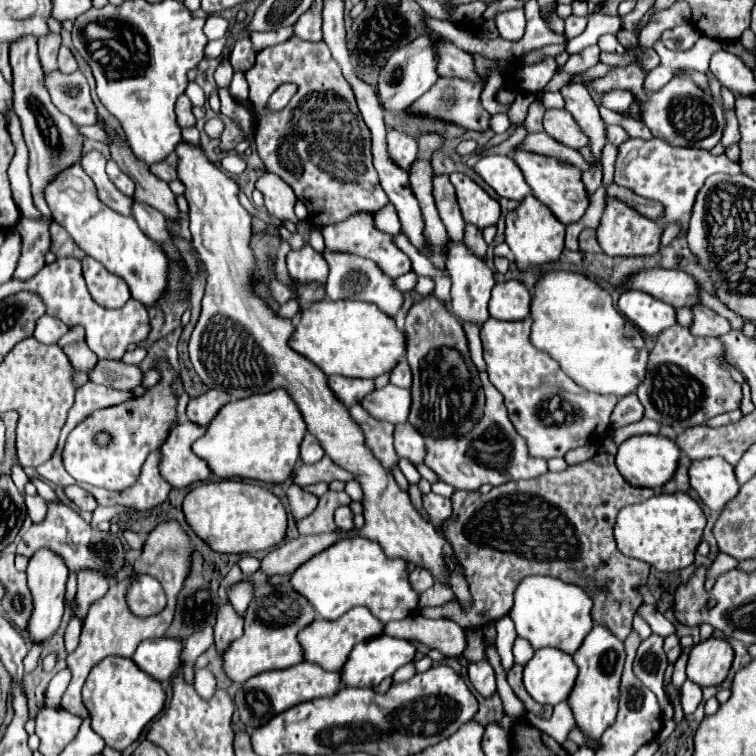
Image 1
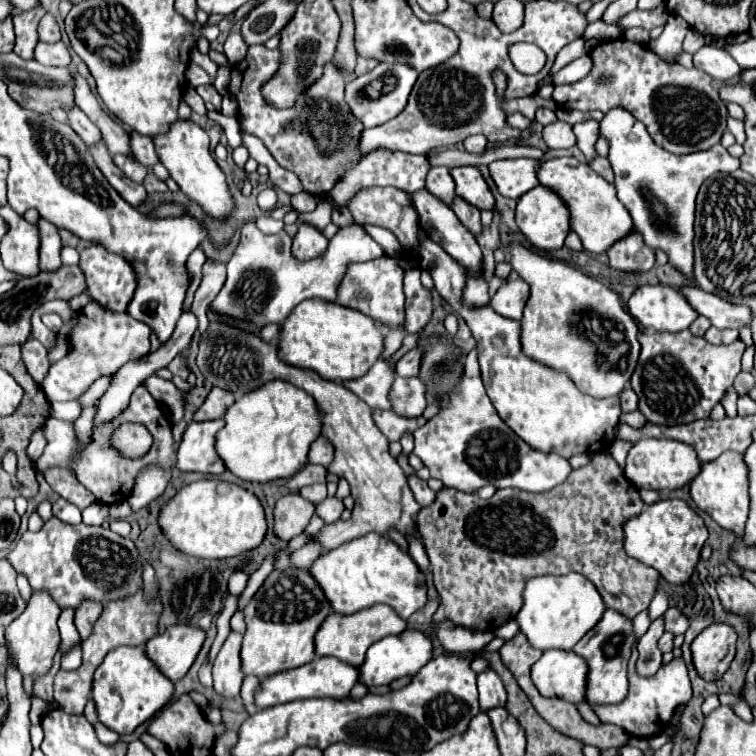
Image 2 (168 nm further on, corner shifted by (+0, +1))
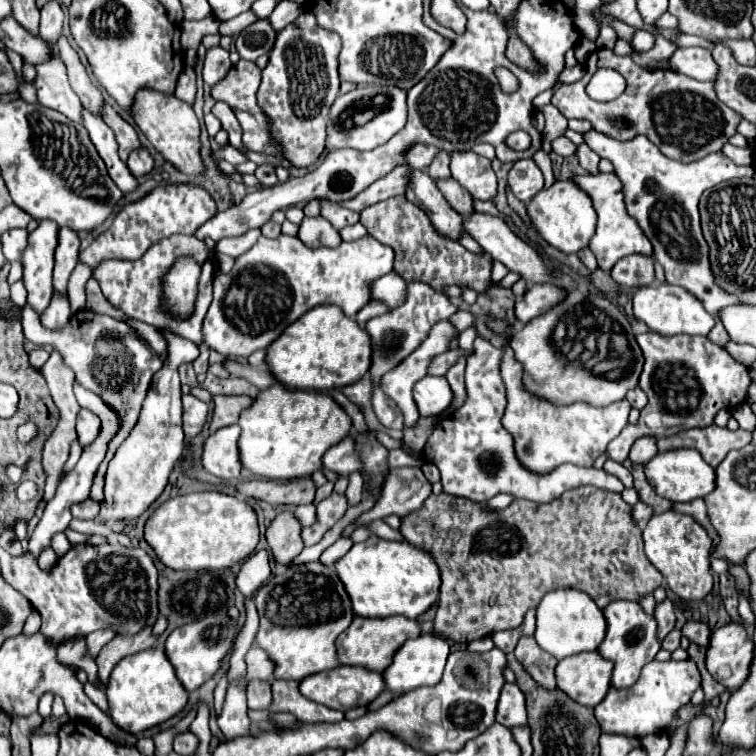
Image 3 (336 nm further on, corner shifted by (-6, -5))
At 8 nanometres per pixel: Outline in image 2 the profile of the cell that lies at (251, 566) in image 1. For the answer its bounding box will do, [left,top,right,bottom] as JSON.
[228,570,248,594]

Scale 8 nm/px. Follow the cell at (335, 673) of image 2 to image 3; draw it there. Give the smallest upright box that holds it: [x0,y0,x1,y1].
[300,666,386,710]

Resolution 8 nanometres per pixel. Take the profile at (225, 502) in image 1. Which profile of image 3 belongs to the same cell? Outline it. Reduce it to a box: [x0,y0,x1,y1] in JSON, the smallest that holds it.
[144,492,260,570]

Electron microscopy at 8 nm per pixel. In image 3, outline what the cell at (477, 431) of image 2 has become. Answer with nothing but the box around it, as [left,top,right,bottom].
[424,338,623,502]

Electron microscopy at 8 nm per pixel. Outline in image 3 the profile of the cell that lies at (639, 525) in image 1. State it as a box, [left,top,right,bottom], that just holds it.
[644,510,712,602]

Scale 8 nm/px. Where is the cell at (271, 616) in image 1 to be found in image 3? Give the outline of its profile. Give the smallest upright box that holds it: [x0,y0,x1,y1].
[254,562,354,680]

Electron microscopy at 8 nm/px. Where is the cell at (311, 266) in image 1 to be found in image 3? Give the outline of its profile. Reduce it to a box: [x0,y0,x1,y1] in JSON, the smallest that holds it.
[298,216,342,248]

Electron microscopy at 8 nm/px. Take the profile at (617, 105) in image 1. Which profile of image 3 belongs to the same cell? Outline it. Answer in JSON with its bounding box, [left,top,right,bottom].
[584,130,754,320]

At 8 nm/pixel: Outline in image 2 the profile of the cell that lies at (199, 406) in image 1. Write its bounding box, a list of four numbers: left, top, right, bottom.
[194,388,234,422]

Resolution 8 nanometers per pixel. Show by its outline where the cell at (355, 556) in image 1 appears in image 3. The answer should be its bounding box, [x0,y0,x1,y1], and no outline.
[336,534,438,618]

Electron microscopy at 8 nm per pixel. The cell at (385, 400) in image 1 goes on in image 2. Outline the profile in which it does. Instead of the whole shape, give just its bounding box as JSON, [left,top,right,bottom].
[390,378,426,418]

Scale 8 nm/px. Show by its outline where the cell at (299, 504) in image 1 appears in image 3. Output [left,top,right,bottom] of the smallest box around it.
[266,512,304,566]

